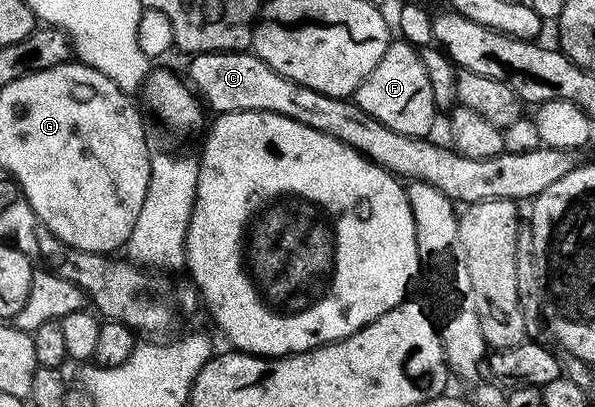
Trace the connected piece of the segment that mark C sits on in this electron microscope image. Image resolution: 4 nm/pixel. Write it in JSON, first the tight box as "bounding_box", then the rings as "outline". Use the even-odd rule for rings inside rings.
{"bounding_box":[184,52,579,204],"outline":[[[211,52],[195,54],[188,59],[184,77],[197,97],[218,115],[235,112],[267,112],[287,116],[307,128],[329,134],[358,150],[371,162],[376,162],[394,176],[405,180],[430,182],[457,204],[511,198],[532,200],[543,188],[551,188],[555,180],[567,176],[578,165],[579,158],[572,150],[556,150],[550,146],[536,146],[531,152],[504,152],[493,158],[467,158],[448,145],[436,146],[428,137],[403,136],[375,120],[357,107],[349,98],[332,98],[315,92],[271,68],[256,52]]]}

